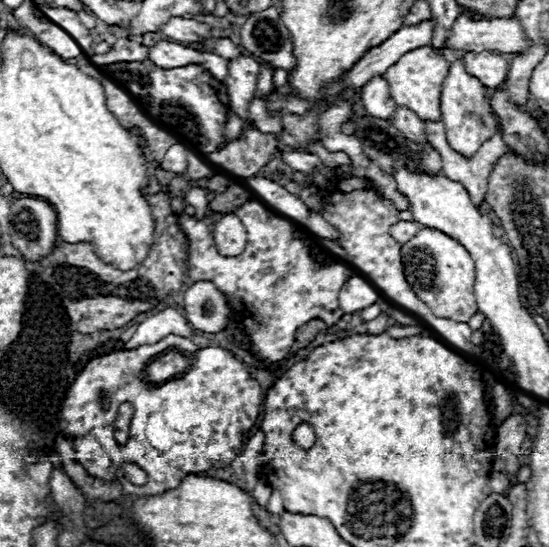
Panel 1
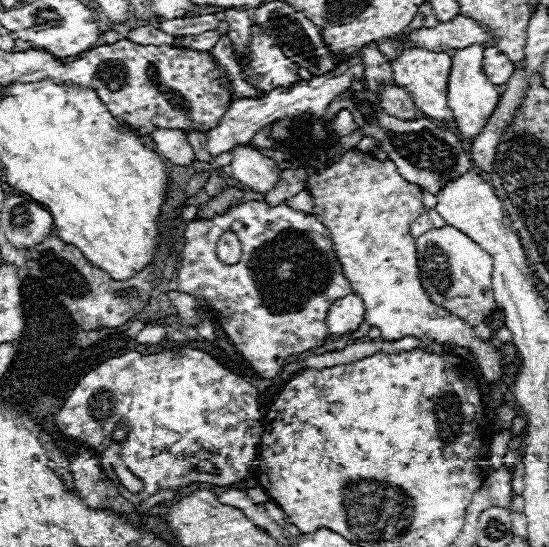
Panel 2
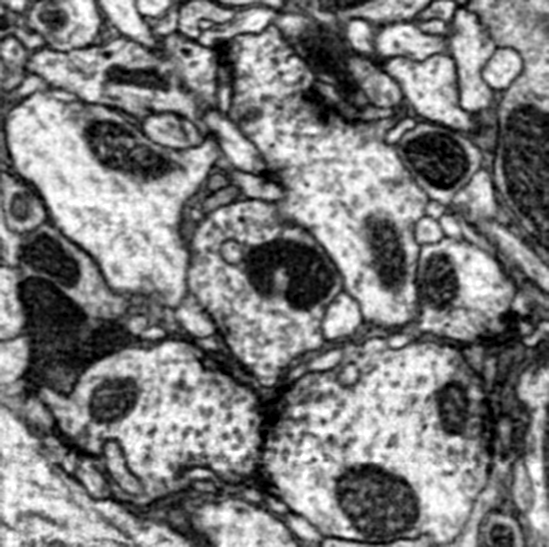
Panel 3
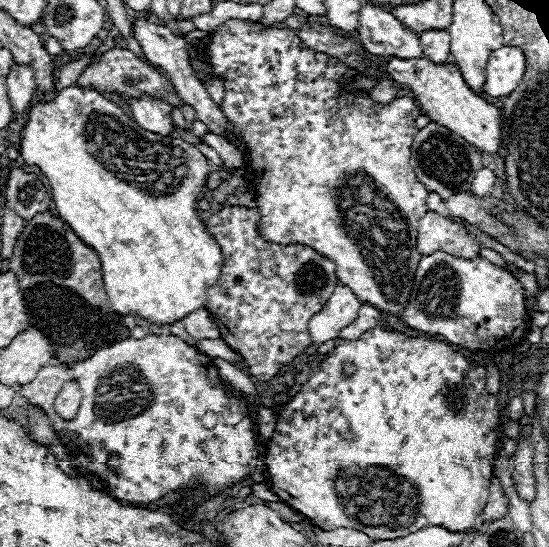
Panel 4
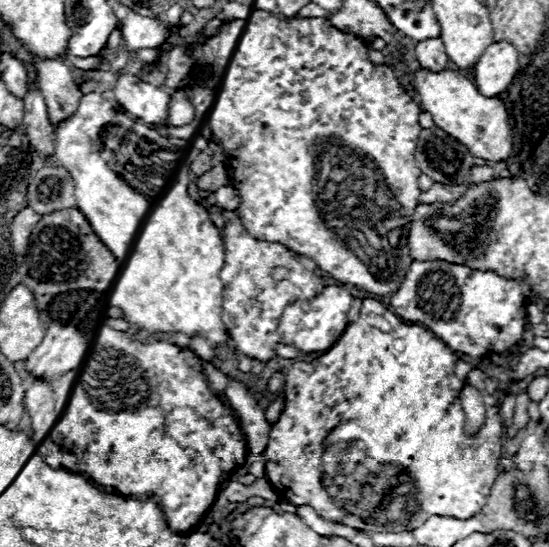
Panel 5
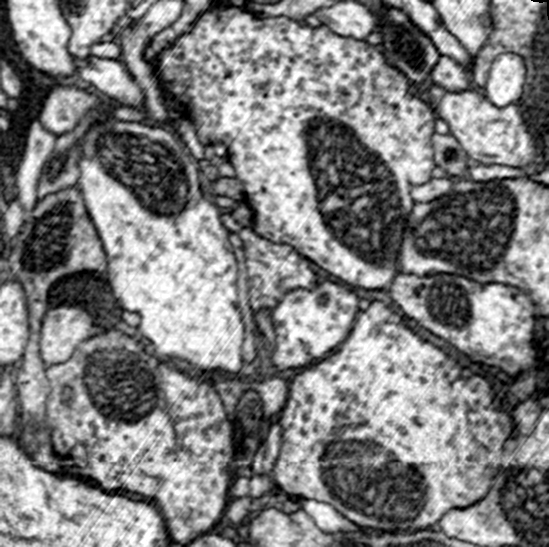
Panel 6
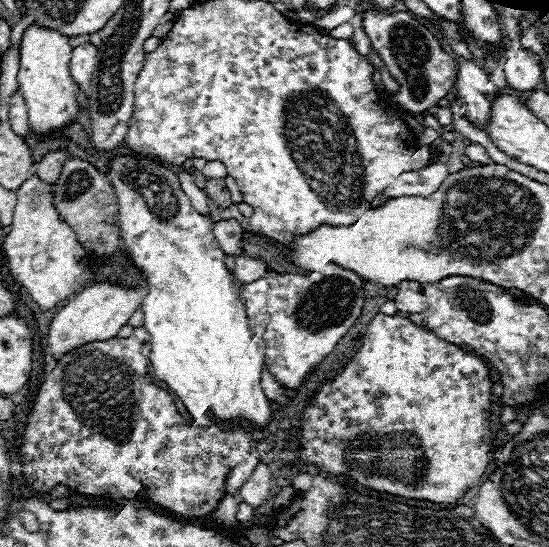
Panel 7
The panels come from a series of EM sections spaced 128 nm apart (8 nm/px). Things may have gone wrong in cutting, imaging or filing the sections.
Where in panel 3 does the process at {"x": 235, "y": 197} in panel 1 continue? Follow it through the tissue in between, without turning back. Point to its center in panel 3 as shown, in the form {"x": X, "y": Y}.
{"x": 225, "y": 197}

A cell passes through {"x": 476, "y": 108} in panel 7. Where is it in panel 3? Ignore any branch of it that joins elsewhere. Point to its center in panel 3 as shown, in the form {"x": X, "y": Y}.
{"x": 431, "y": 27}

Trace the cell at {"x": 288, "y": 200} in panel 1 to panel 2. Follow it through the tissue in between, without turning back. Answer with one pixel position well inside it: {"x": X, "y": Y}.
{"x": 258, "y": 173}

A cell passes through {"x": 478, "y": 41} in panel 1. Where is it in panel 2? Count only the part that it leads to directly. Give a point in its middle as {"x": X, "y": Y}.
{"x": 464, "y": 31}

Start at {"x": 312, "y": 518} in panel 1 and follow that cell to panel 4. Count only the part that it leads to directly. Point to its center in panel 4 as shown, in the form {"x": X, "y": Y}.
{"x": 432, "y": 542}

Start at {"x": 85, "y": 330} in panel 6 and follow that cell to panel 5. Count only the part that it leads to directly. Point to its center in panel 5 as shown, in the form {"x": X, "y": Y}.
{"x": 64, "y": 348}

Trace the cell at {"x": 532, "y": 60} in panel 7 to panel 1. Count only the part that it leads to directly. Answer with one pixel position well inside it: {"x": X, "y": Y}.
{"x": 492, "y": 70}

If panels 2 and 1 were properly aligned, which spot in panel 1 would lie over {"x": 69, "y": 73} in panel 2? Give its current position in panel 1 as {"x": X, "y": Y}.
{"x": 75, "y": 66}

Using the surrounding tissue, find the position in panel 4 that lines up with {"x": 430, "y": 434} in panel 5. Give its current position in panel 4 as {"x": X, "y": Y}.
{"x": 434, "y": 436}

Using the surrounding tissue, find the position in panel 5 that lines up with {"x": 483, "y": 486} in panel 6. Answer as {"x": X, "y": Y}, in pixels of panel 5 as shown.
{"x": 480, "y": 484}

